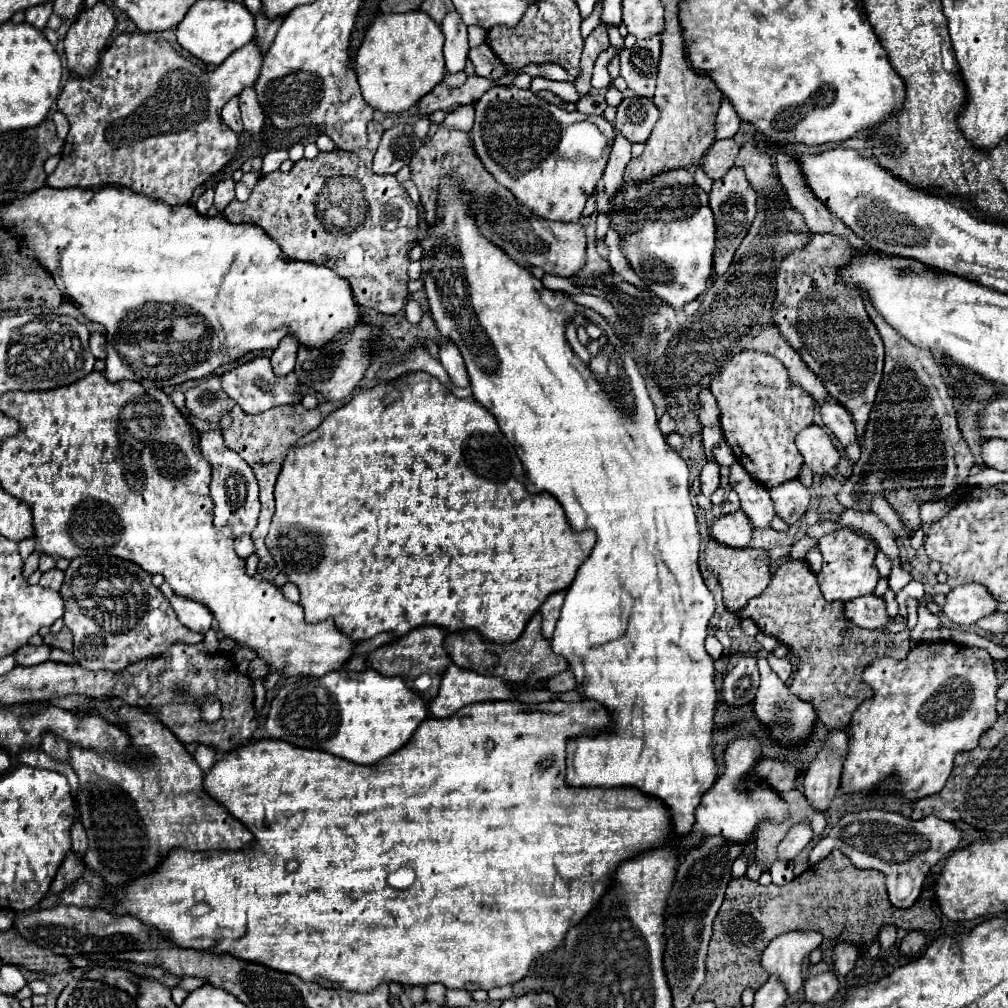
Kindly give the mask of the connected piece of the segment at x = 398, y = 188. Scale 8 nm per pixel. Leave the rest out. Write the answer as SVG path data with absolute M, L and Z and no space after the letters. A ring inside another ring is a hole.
M370 121L368 147L364 151L356 151L352 155L344 151L320 151L316 159L300 159L294 163L288 173L274 171L262 175L250 197L244 203L234 199L222 211L222 215L230 223L252 223L262 227L290 259L328 265L340 277L350 281L360 305L372 307L380 313L398 313L404 307L404 299L408 297L406 255L418 243L418 207L408 197L396 175L376 175L372 171L372 157L382 133L382 125ZM332 173L356 175L356 179L364 183L364 191L368 191L368 219L360 223L352 235L344 235L340 239L326 235L324 227L320 227L320 219L316 219L316 195L320 195L324 179L332 179ZM352 247L364 247L364 251L352 251Z

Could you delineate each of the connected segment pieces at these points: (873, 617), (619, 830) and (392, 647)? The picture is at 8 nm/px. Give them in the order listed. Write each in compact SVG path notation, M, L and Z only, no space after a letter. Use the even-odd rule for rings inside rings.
M874 593L846 601L844 613L862 629L884 629L894 621L886 611L886 601Z
M592 700L586 701L576 701L576 703L564 703L564 701L552 701L552 703L534 703L534 705L528 705L528 703L520 703L520 701L484 701L484 703L472 703L472 705L466 705L462 707L460 711L456 711L454 715L446 717L446 719L436 719L436 717L430 717L430 719L424 719L420 723L420 727L414 731L412 739L408 745L404 745L400 751L396 751L394 755L390 755L388 759L380 761L378 765L356 765L348 759L342 759L342 757L336 757L336 755L328 755L324 751L308 751L308 749L298 749L298 747L292 747L290 743L284 743L284 741L276 741L276 739L264 739L264 741L256 741L252 745L246 745L246 747L238 747L234 751L230 751L228 755L224 755L222 759L218 759L218 763L214 765L214 769L206 775L206 787L208 787L208 793L212 793L212 797L218 801L218 803L224 803L224 807L236 817L240 819L254 835L254 845L248 849L248 851L202 851L202 853L190 853L185 849L173 849L168 854L168 859L164 859L164 867L160 867L160 871L156 871L156 875L152 875L152 879L144 879L144 883L132 883L132 887L128 887L128 891L114 891L112 895L122 903L122 907L116 909L116 913L130 913L138 919L142 919L142 923L148 923L148 925L154 925L158 927L162 933L166 933L174 943L180 943L182 947L192 947L192 949L210 949L210 951L220 951L220 953L232 953L240 959L248 959L248 961L254 961L254 963L264 963L266 967L272 967L276 971L284 971L284 973L294 973L298 975L300 979L304 981L316 981L320 983L322 987L330 987L330 989L344 989L344 991L358 991L358 993L368 993L368 991L374 991L380 981L394 981L394 983L400 983L400 985L430 985L430 983L442 983L444 987L448 989L492 989L492 987L502 987L502 985L512 985L516 981L522 981L530 971L532 971L532 965L536 963L536 959L540 959L542 955L548 955L552 951L556 951L562 943L564 943L564 937L566 933L576 927L584 915L588 915L588 911L592 911L600 899L610 891L608 887L612 887L612 877L616 873L616 867L622 865L624 861L628 859L634 859L636 855L642 855L650 849L656 849L660 845L668 845L672 839L674 839L674 819L672 819L672 811L662 803L662 799L658 797L652 797L652 795L646 795L642 791L638 791L636 787L612 787L612 789L578 789L576 787L570 787L566 783L566 745L568 745L568 739L572 737L580 737L580 735L593 735L596 733L596 729L586 729L584 726L588 726L586 723L596 723L596 713L600 710L600 715L602 717L607 717L608 722L610 722L609 712L600 704L597 704ZM402 867L410 867L414 873L416 873L416 881L412 883L412 887L408 889L394 889L388 885L388 875L390 871L398 871Z
M426 625L426 627L418 627L418 629L412 629L410 633L402 635L402 639L398 641L392 641L388 645L382 645L380 649L376 649L374 653L370 653L368 657L368 665L376 671L380 671L382 675L388 675L388 677L402 677L402 681L408 685L408 689L416 691L414 687L414 681L416 677L420 675L430 675L432 679L432 685L430 689L426 689L422 695L424 703L430 705L440 689L440 681L442 681L442 675L444 671L448 669L448 663L450 663L450 655L446 653L444 649L444 637L446 637L446 631L442 627L434 627L434 625Z

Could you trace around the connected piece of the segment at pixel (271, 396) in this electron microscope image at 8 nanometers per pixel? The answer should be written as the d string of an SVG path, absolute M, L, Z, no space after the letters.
M256 357L248 363L242 363L230 371L226 371L222 377L222 387L224 391L250 415L256 415L260 411L266 411L268 407L278 407L284 403L300 403L300 395L298 395L298 379L296 375L288 375L284 379L276 379L276 375L272 373L270 367L270 359L268 357Z

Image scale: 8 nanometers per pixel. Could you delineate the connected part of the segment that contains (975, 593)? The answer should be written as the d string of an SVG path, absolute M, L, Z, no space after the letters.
M968 583L952 589L946 595L946 605L942 607L948 619L956 625L976 625L978 619L992 615L998 609L998 601L980 583Z

